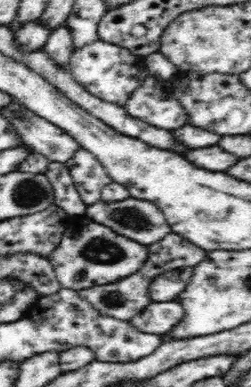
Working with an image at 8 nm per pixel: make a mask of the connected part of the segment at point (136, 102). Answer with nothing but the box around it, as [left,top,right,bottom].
[123,76,188,130]

